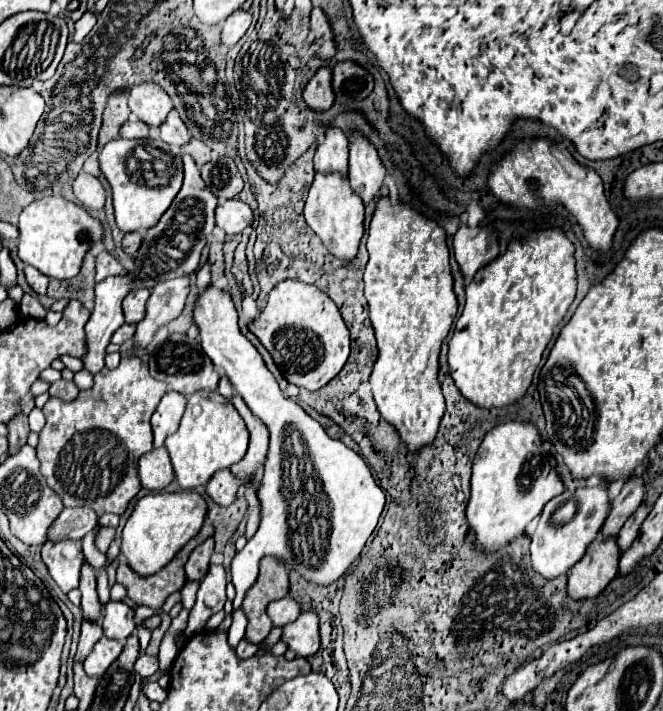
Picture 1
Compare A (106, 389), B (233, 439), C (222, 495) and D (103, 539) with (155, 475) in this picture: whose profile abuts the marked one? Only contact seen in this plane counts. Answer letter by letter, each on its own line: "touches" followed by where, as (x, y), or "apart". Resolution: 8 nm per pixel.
A: touches (137, 466)
B: touches (170, 461)
C: apart
D: apart

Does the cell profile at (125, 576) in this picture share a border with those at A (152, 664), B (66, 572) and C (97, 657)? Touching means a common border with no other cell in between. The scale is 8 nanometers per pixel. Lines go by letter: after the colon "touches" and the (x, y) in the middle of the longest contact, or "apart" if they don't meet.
A: apart
B: apart
C: apart

